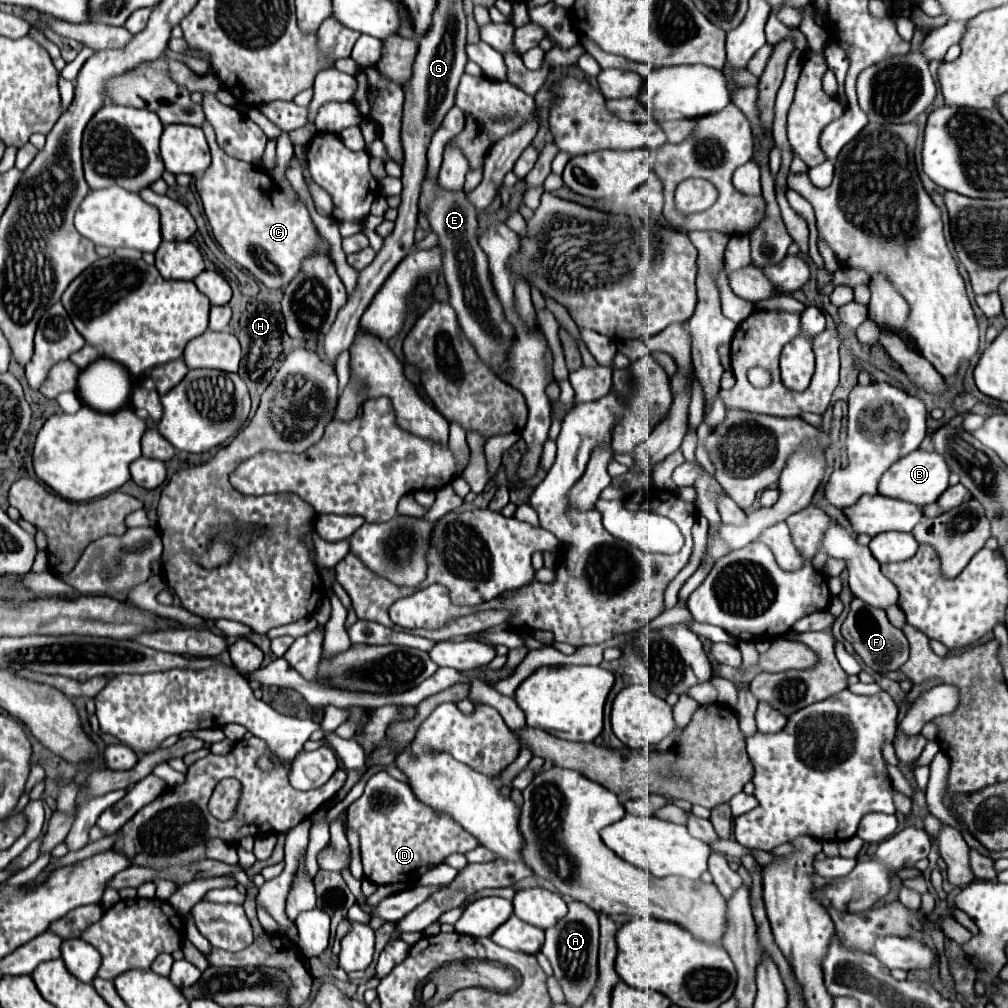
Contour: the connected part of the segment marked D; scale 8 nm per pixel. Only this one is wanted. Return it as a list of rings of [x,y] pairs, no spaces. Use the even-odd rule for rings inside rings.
[[[377,771],[369,777],[365,793],[347,809],[347,823],[361,837],[363,871],[375,885],[417,881],[409,877],[417,877],[423,871],[437,867],[451,853],[471,851],[479,845],[473,835],[467,835],[463,827],[457,827],[459,823],[423,807],[407,783],[393,779],[385,771]]]

